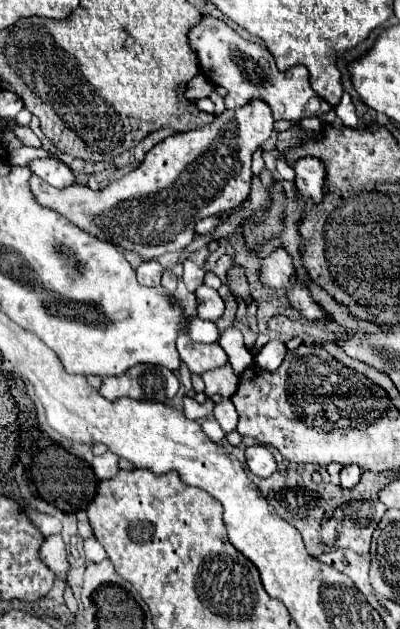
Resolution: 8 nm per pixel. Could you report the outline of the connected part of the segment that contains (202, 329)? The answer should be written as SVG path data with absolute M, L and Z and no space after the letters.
M198 316L190 318L187 333L194 342L213 343L218 340L216 324L211 321L202 320Z

